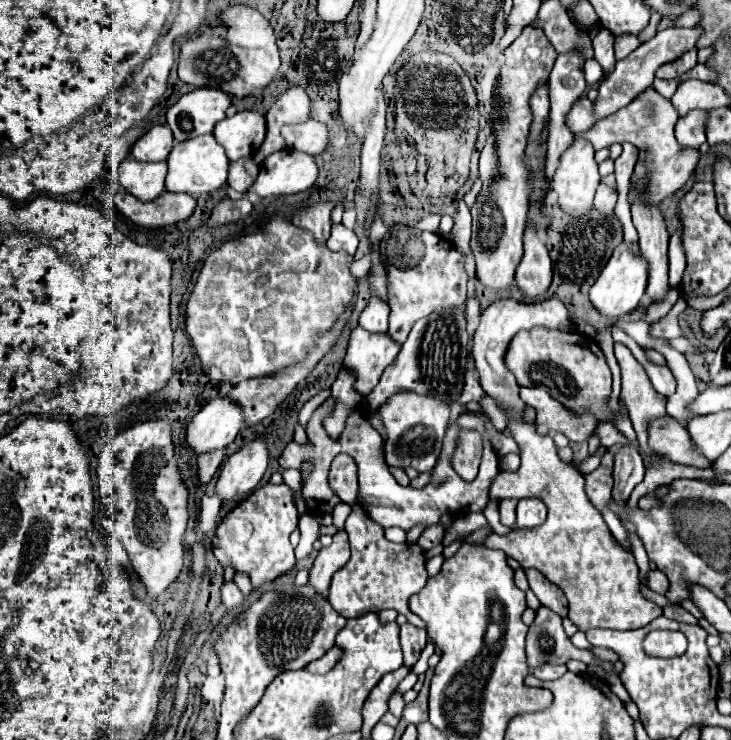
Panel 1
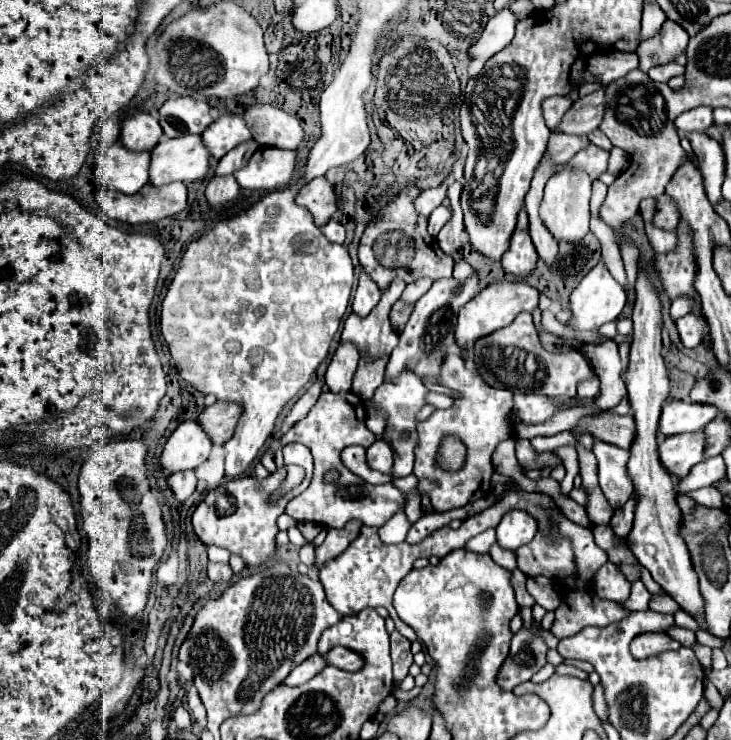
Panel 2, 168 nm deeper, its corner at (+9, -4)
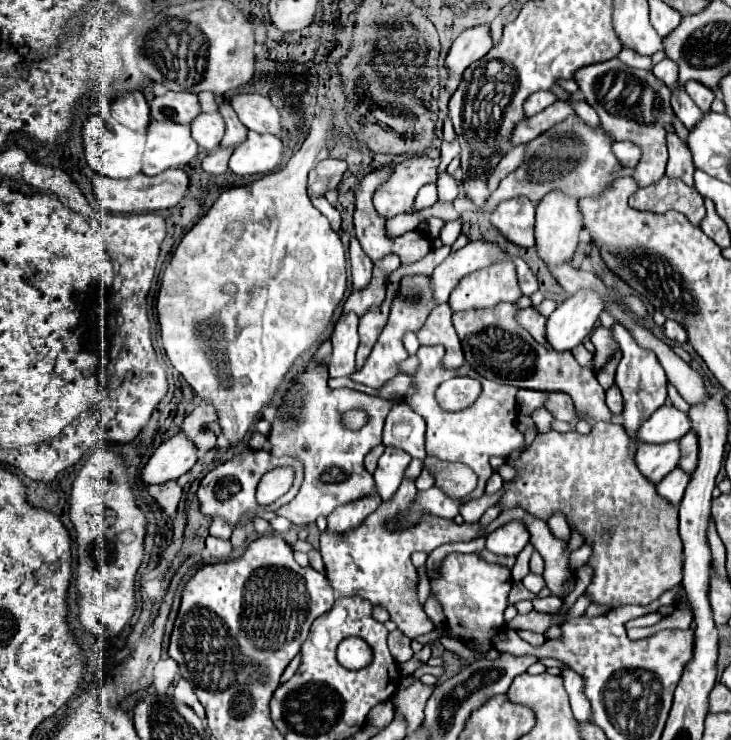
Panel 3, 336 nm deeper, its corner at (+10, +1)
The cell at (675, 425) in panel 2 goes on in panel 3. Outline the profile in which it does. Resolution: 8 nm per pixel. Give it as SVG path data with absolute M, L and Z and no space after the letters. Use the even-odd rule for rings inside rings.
M674 405L658 407L648 421L644 421L638 437L644 443L666 443L684 437L692 429L692 421L686 413L676 409Z

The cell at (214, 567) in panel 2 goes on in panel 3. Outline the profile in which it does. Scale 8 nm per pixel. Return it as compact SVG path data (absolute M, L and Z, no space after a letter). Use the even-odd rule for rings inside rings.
M208 537L206 539L206 557L208 557L208 563L228 561L230 553L232 553L230 541L222 541L222 539L216 539L216 537Z

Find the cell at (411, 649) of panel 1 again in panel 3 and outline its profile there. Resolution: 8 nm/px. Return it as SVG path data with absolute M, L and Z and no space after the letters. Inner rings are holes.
M392 631L388 635L388 647L390 647L390 653L394 657L396 663L404 663L408 659L412 659L412 649L410 649L410 639L402 633L402 631Z

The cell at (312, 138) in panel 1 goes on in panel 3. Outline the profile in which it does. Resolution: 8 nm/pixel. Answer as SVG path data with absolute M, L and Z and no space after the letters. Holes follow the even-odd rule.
M244 93L230 99L230 105L234 107L238 119L256 133L272 133L282 135L284 125L278 109L272 105L272 101L258 93Z

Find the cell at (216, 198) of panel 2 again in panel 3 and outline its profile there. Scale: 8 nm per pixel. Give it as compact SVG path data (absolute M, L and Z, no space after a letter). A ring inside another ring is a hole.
M218 147L214 153L208 153L202 161L202 169L210 175L224 175L228 171L228 159L232 151Z

